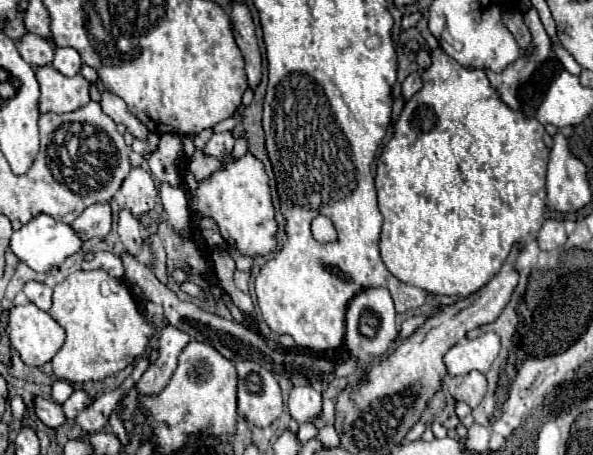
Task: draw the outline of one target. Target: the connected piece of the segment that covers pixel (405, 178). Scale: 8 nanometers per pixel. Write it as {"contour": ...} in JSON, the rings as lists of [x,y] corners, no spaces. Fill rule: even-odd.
{"contour":[[[441,48],[433,50],[431,54],[431,68],[423,72],[423,88],[417,92],[403,108],[393,138],[383,148],[379,164],[377,164],[377,176],[375,176],[375,188],[379,196],[379,210],[383,214],[383,230],[381,230],[381,258],[389,272],[397,276],[401,282],[417,286],[429,294],[445,294],[445,296],[471,296],[481,286],[485,286],[503,266],[513,242],[527,246],[539,232],[539,228],[545,222],[546,204],[546,170],[549,160],[549,150],[543,142],[545,128],[533,118],[525,118],[521,112],[509,110],[501,100],[499,94],[489,86],[489,80],[483,70],[467,70],[461,64],[453,62],[447,54],[443,54]]]}

